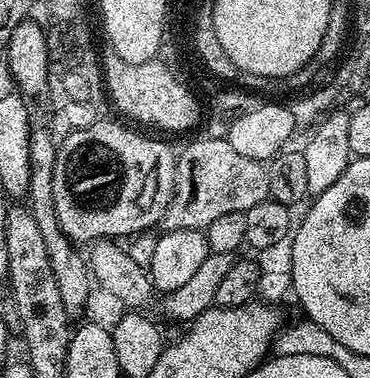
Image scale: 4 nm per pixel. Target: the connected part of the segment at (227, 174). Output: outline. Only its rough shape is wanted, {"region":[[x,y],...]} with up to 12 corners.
{"region":[[225,139],[175,160],[163,231],[206,229],[268,198],[267,167]]}

